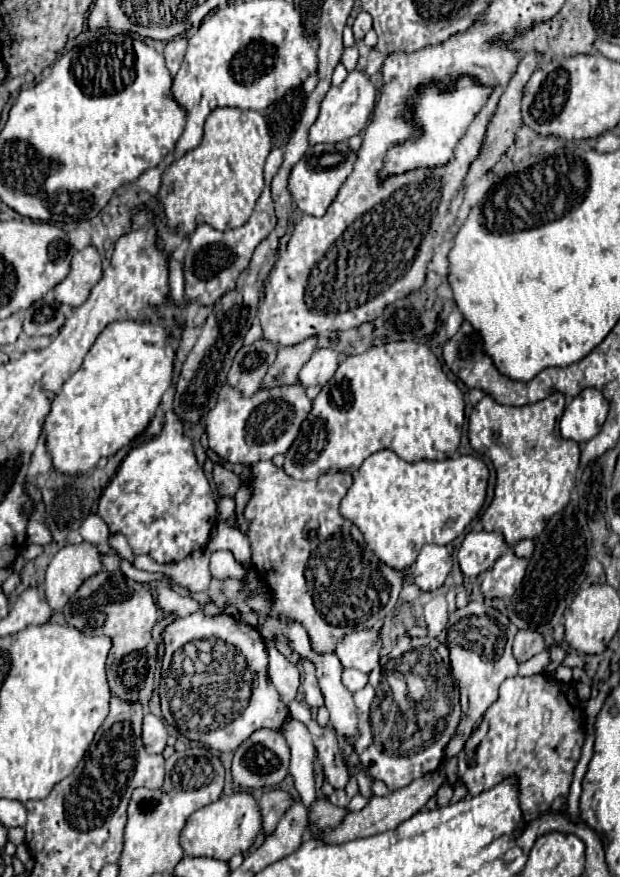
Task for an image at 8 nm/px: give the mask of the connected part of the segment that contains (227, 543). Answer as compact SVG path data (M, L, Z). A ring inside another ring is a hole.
M220 522L214 532L212 538L208 542L208 550L230 550L234 554L234 558L246 566L246 560L250 558L250 542L246 538L246 534L242 534L238 528L232 528L228 522Z

